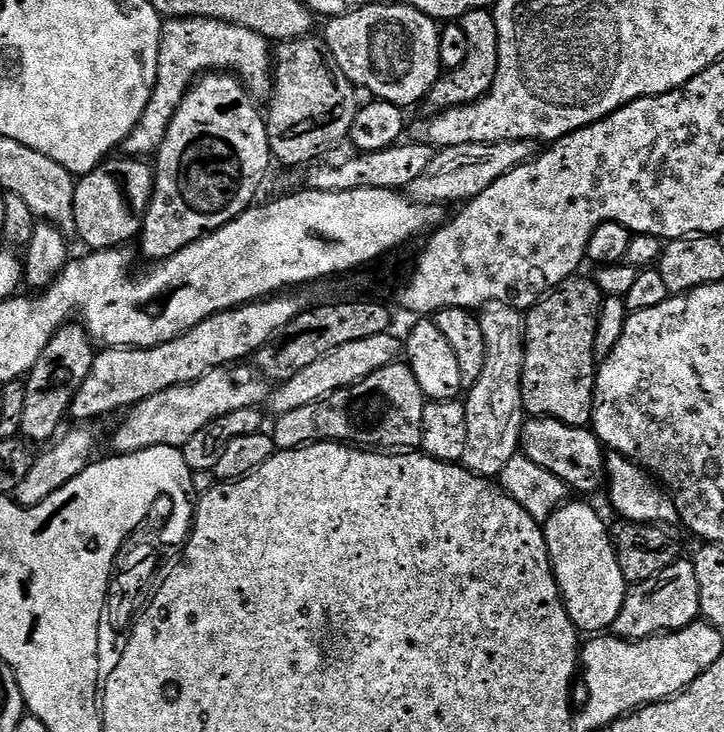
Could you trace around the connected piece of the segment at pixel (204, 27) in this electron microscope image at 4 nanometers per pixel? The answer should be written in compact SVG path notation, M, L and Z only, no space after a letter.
M205 16L165 19L160 30L156 85L140 120L123 140L123 150L128 151L125 153L132 158L151 157L166 138L172 116L184 100L185 93L201 74L213 70L227 72L237 77L253 97L259 98L271 93L273 67L274 52L270 41L254 30Z

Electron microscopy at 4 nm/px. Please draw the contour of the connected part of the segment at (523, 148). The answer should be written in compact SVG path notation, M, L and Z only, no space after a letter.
M503 140L497 144L467 144L439 149L424 173L408 185L407 195L416 203L429 206L452 204L455 200L467 202L482 194L482 190L502 178L502 174L531 160L534 155L532 148L534 144L530 140Z

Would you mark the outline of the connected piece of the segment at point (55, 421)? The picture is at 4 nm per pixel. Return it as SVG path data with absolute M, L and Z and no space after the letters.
M66 322L52 335L23 381L24 404L21 405L19 431L21 437L51 441L57 435L56 427L63 422L64 414L69 413L77 389L88 377L93 355L90 337L84 331L84 325L79 322Z

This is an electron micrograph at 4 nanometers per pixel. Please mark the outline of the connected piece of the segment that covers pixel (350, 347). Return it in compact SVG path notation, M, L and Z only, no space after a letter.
M383 332L374 338L362 338L362 342L346 342L346 346L338 346L334 351L328 352L324 356L319 356L314 362L310 362L310 366L306 366L302 370L298 370L289 380L277 383L276 388L271 389L270 400L272 396L273 413L289 412L290 410L298 410L298 406L310 406L310 402L315 400L323 400L325 396L329 396L331 392L337 392L343 388L351 388L353 384L357 384L359 380L366 379L370 374L374 374L378 370L382 370L387 364L397 363L398 355L402 352L402 344L392 337L392 334Z

